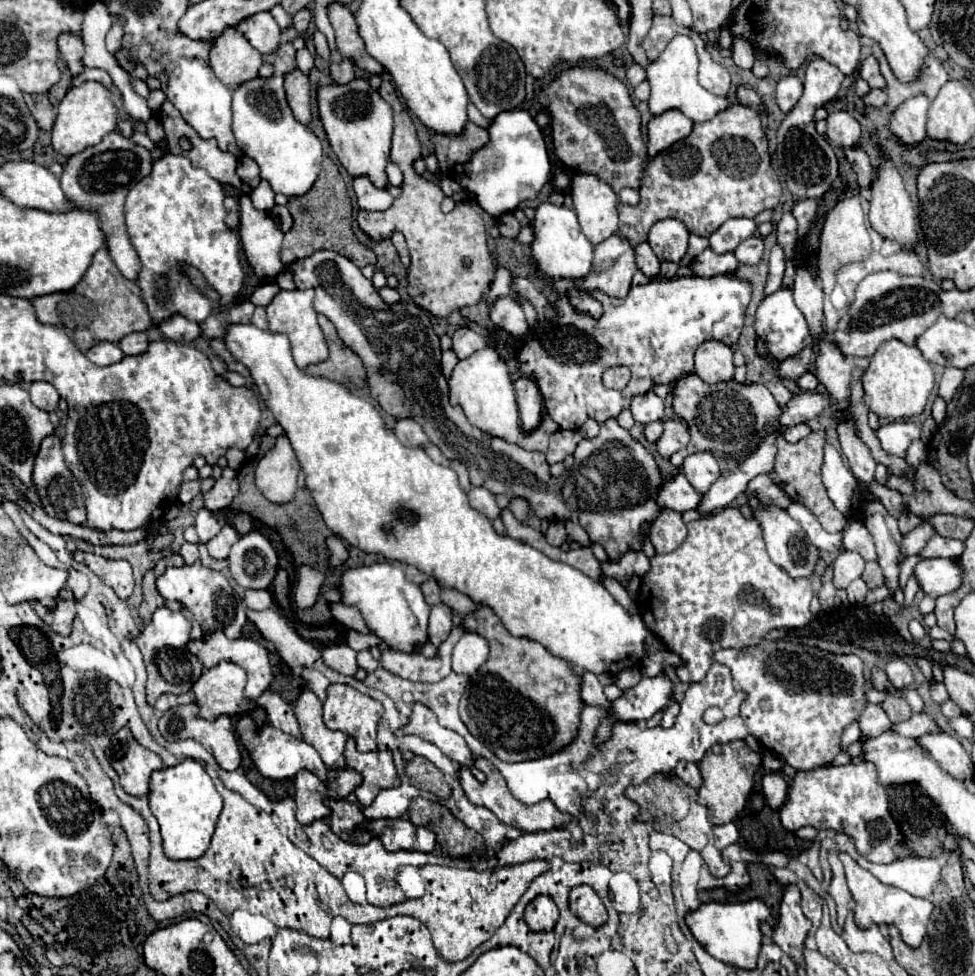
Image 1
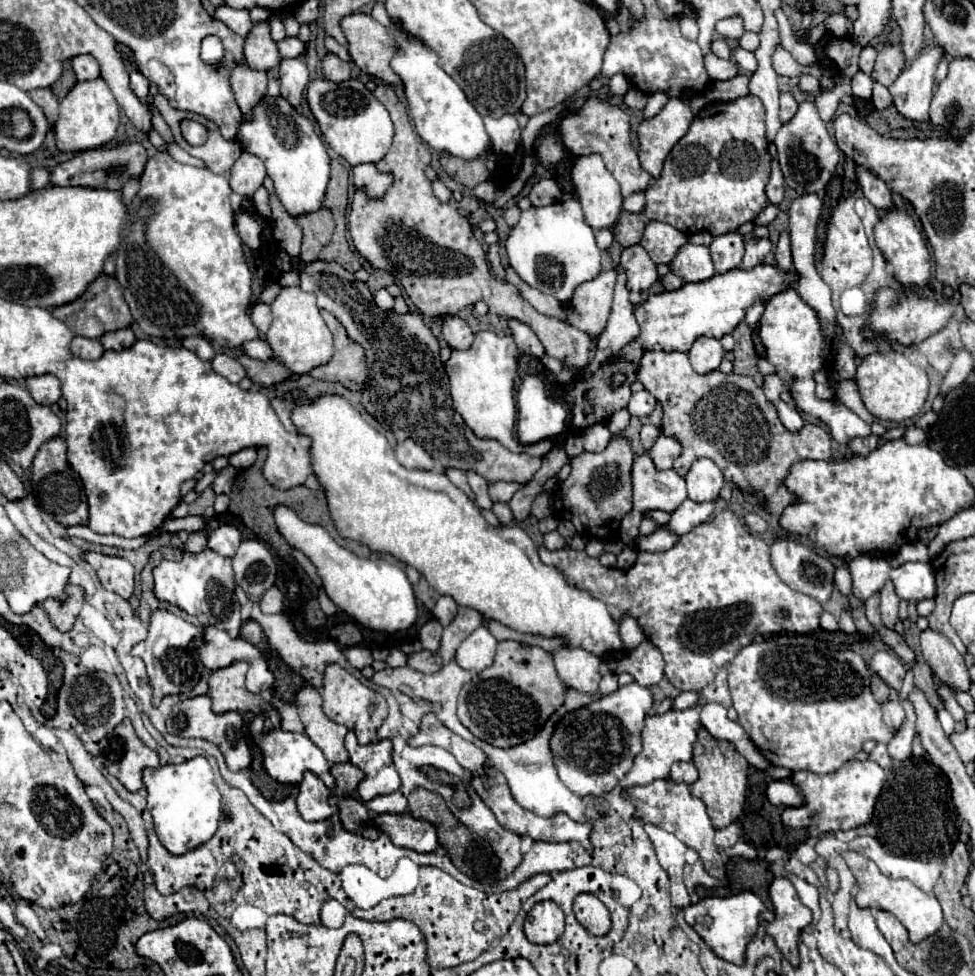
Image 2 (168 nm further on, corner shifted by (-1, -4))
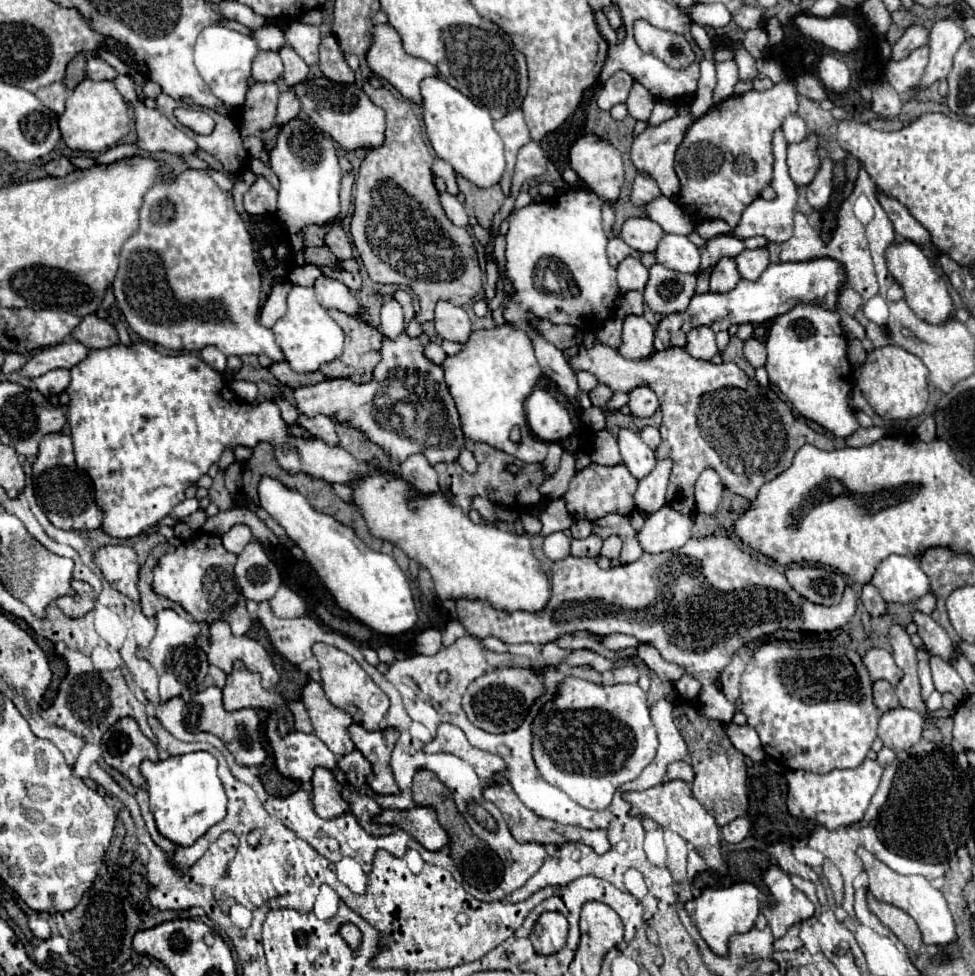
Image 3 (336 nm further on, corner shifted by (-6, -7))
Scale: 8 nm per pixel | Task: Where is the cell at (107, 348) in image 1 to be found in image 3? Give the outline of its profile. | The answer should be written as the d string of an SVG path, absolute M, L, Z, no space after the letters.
M68 340L62 344L56 344L54 348L44 348L40 352L36 352L20 370L22 376L28 378L38 378L50 370L56 368L74 368L76 364L80 364L86 356L88 356L90 348L86 348L82 342L78 340Z

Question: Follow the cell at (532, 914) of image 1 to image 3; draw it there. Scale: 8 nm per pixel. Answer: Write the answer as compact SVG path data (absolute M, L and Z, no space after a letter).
M542 912L536 920L530 942L538 954L554 954L558 952L568 938L568 920L562 912Z

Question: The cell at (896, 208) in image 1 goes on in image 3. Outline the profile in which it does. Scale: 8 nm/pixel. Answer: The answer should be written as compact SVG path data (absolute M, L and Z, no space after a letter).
M904 240L904 242L892 242L888 248L886 248L886 264L888 264L888 270L890 274L894 276L894 280L902 286L904 290L904 298L908 302L908 306L912 308L912 312L930 322L930 324L938 324L938 322L944 322L946 318L952 316L954 312L954 304L948 296L948 290L946 290L946 282L942 280L940 274L934 272L930 260L926 258L926 254L922 252L922 248L916 244L916 242L910 242L910 240Z

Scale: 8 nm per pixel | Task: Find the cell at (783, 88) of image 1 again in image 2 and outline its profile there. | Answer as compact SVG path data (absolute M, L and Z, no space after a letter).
M781 93L781 121L791 121L793 115L797 113L797 101L793 99L791 93Z

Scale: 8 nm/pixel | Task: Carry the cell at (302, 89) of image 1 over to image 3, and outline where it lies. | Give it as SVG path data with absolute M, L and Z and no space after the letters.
M282 48L280 58L284 62L284 82L290 90L294 90L298 84L304 84L308 78L308 64L290 48Z

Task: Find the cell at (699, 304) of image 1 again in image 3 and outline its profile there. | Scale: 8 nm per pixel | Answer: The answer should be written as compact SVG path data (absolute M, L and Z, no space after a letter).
M820 258L820 260L810 260L810 262L770 264L756 282L740 280L736 288L732 288L730 292L694 294L690 300L690 306L684 312L674 312L660 320L654 332L654 348L656 350L666 350L672 346L684 348L686 334L692 328L708 326L720 332L720 330L728 330L732 324L744 324L744 322L760 324L760 322L772 320L788 312L794 304L816 304L816 306L834 310L842 280L844 280L842 266L830 258Z

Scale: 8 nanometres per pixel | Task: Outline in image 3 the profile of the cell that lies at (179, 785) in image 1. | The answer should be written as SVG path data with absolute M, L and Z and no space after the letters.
M192 752L182 756L170 756L160 762L144 760L140 770L146 778L150 794L150 812L156 818L158 832L178 846L192 846L210 826L218 824L226 816L226 794L218 778L218 762L208 752Z

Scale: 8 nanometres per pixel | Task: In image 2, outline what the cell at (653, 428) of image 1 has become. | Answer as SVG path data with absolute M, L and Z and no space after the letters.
M643 425L643 429L641 429L641 443L643 443L643 447L649 451L651 447L653 447L653 443L657 441L657 437L659 437L659 429L655 427L655 425Z

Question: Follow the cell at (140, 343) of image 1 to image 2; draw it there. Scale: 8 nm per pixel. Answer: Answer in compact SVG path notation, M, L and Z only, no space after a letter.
M127 327L127 329L119 329L119 331L109 331L109 333L103 333L99 337L103 349L113 349L113 351L121 351L125 347L131 347L135 343L135 335L133 331Z

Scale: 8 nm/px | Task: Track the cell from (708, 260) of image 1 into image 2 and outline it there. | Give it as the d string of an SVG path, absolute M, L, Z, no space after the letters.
M685 243L677 251L677 257L669 263L671 273L677 273L685 283L705 281L715 275L715 267L709 255L709 249L703 245Z

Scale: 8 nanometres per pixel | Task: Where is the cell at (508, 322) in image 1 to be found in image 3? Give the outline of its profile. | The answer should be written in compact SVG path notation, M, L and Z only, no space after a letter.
M534 336L532 338L532 346L536 352L536 360L542 368L542 372L554 380L558 384L558 388L566 394L566 398L570 402L578 400L580 396L580 388L576 384L576 374L570 370L570 366L566 364L564 352L558 350L554 344L550 344L548 340L544 340L542 336Z

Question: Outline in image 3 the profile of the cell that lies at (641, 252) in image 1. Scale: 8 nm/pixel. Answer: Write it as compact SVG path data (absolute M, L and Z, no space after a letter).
M624 258L618 266L618 288L620 292L630 292L630 290L638 290L642 292L648 284L648 268L638 260L638 258Z

